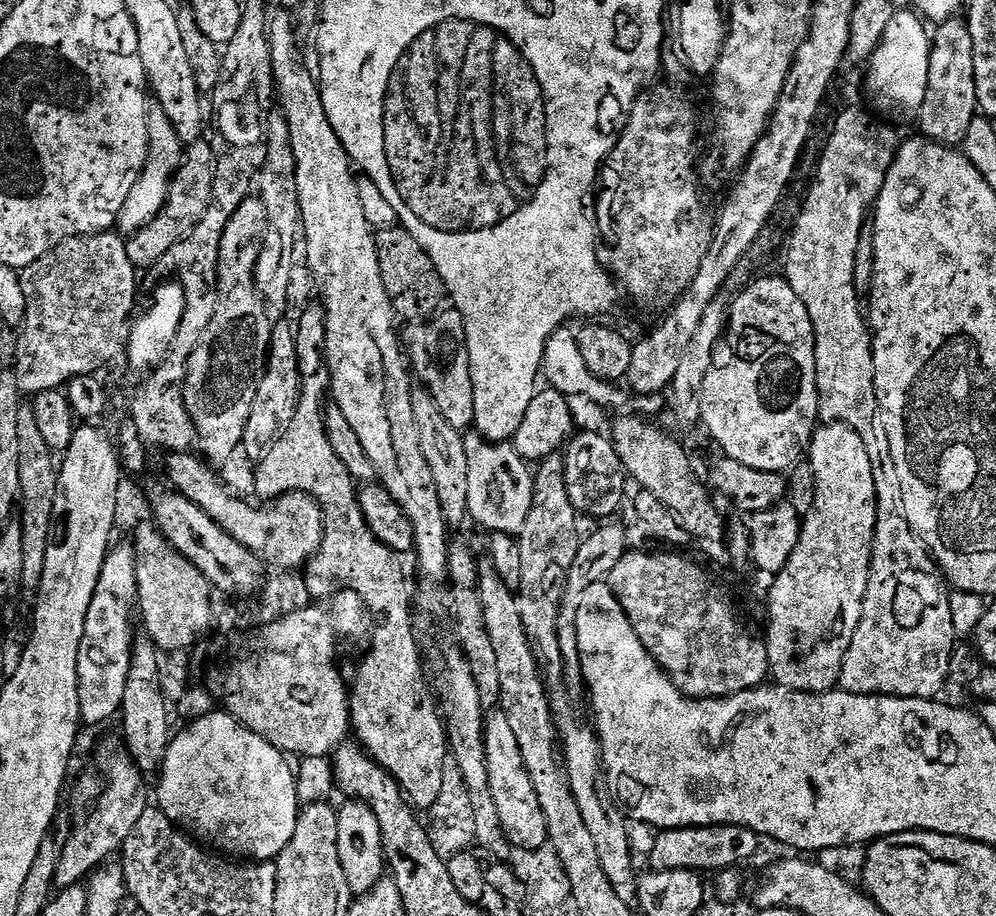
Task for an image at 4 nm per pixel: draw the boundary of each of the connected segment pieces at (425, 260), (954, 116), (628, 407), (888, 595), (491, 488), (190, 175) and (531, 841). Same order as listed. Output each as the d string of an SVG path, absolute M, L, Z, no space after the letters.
M402 226L381 228L375 238L378 266L386 294L392 300L393 313L400 318L405 316L408 322L424 322L435 317L440 303L446 300L446 289L430 254Z
M960 18L947 20L935 30L937 32L930 40L929 89L922 103L918 125L929 141L956 146L970 130L970 122L978 116L972 39L967 23Z
M561 326L550 336L544 347L543 362L541 364L545 383L569 398L587 396L596 406L604 410L612 410L616 416L642 416L655 418L662 410L667 409L667 395L662 392L652 394L635 394L629 389L613 381L599 379L590 373L590 368L583 361L582 352L578 347L575 331L568 326Z
M884 480L876 482L879 511L862 618L842 662L839 687L863 696L930 700L941 695L939 692L948 680L958 635L951 617L949 593L940 589L941 577L934 571L934 561L923 540L908 525L903 511L892 509L897 507L898 492Z
M475 430L465 435L464 445L466 462L470 462L469 517L489 533L520 533L532 506L534 472L529 461L521 458L511 443L493 442Z
M201 138L187 145L180 168L172 178L164 209L145 228L140 228L127 237L126 254L130 254L130 262L134 267L138 270L153 269L172 246L190 235L194 226L198 226L198 222L206 214L208 203L212 200L214 166L215 156L207 139Z
M501 710L487 713L484 722L484 740L490 789L494 794L495 805L498 806L498 815L506 838L516 850L534 852L543 849L549 843L548 815L540 804L540 796L536 792L534 782L530 782L530 774L522 762L522 750L518 750L518 738L514 738L514 729Z

